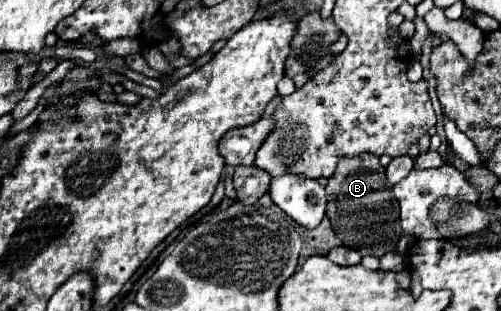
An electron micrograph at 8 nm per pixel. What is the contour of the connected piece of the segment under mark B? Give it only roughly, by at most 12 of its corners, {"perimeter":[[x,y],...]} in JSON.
{"perimeter":[[374,153],[342,157],[326,215],[342,245],[382,257],[402,235]]}

